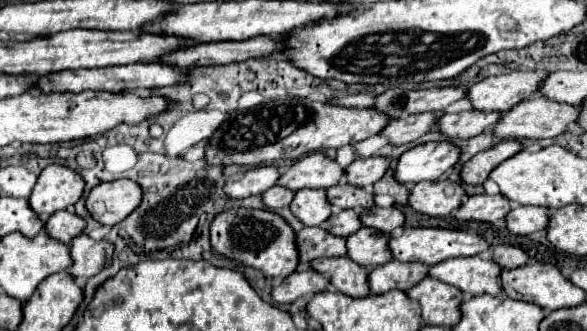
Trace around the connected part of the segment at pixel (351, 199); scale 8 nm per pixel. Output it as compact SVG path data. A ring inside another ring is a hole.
M348 183L342 185L334 185L330 189L326 189L326 197L328 203L340 209L370 209L374 207L374 195L368 193L366 189L360 187L350 187Z

